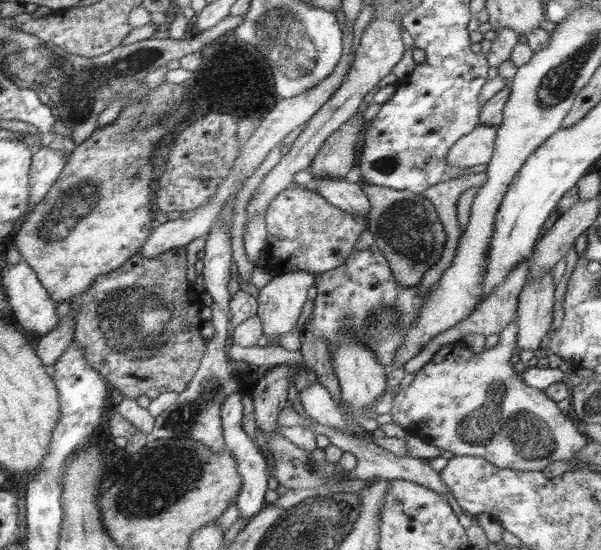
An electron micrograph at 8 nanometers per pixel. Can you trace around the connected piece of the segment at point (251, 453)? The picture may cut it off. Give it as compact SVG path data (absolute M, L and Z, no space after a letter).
M241 392L231 393L230 397L226 398L226 401L222 403L222 409L220 409L220 420L225 449L230 451L229 454L236 458L237 470L240 471L243 481L243 485L240 488L241 493L236 498L236 506L240 512L239 518L250 518L258 514L265 506L265 494L266 490L268 490L269 476L266 474L266 457L255 442L252 441L252 438L242 430L244 408L241 395Z

